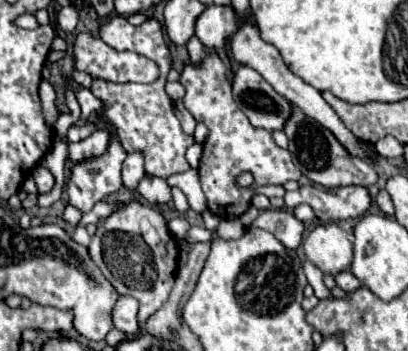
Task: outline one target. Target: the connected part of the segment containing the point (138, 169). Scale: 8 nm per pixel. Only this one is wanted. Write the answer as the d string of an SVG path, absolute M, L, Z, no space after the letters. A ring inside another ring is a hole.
M128 153L128 157L124 159L124 167L122 167L124 187L126 189L134 189L144 175L146 175L146 171L144 171L144 157L142 157L142 153Z

